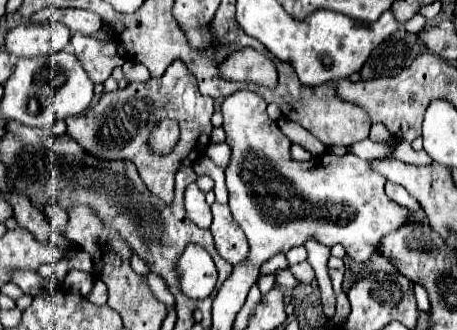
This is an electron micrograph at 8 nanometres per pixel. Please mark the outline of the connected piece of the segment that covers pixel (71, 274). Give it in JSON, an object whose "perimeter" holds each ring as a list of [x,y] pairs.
{"perimeter":[[[70,269],[64,277],[64,289],[74,293],[74,295],[82,295],[82,297],[90,297],[94,287],[94,277],[90,273],[78,271],[78,269]]]}

